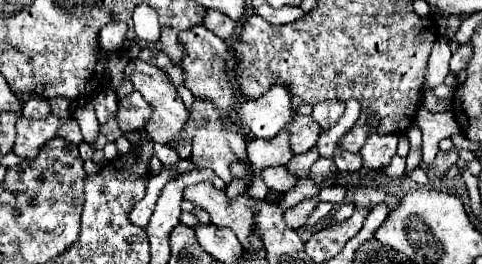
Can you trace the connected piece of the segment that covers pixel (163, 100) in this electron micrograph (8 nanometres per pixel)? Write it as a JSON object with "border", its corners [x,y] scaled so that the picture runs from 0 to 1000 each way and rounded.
{"border":[[[276,231],[259,254],[259,292],[272,292],[276,307],[276,330],[317,398],[317,443],[309,451],[309,466],[297,481],[309,519],[322,534],[322,542],[334,542],[334,549],[355,549],[355,542],[367,542],[363,564],[367,564],[367,587],[371,602],[392,602],[396,587],[396,534],[384,534],[384,527],[371,527],[371,504],[380,496],[388,451],[392,451],[392,420],[384,413],[367,337],[359,330],[359,314],[351,307],[351,284],[342,261],[334,254],[322,254],[322,246],[309,246],[309,239],[297,239],[297,231]]]}

